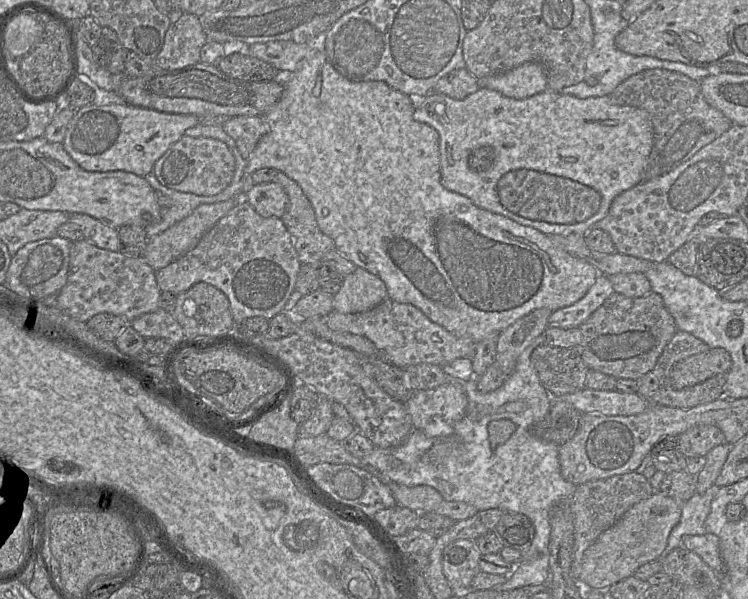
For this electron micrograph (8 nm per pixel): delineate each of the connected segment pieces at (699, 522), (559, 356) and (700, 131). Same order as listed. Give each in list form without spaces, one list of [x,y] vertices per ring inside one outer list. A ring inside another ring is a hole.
[[[715,484],[705,493],[697,494],[681,504],[681,517],[677,525],[671,530],[667,546],[659,561],[672,550],[681,547],[686,536],[704,535],[706,518],[709,515],[711,502],[716,495],[718,487]]]
[[[541,344],[532,352],[531,362],[543,387],[552,396],[573,393],[586,387],[590,369],[575,347]]]
[[[663,68],[645,70],[629,77],[609,97],[617,105],[643,109],[650,117],[654,142],[642,182],[672,171],[732,126],[729,118],[706,102],[700,81]]]

